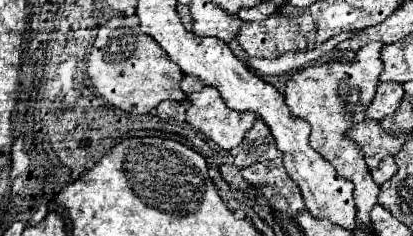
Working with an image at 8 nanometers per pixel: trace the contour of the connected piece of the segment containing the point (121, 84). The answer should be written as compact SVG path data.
M116 16L108 20L102 28L98 28L98 36L94 40L90 58L88 58L88 74L96 92L108 100L108 104L122 108L130 114L148 114L164 100L184 100L186 94L180 90L182 70L166 56L166 52L158 46L158 42L140 32L138 16Z

